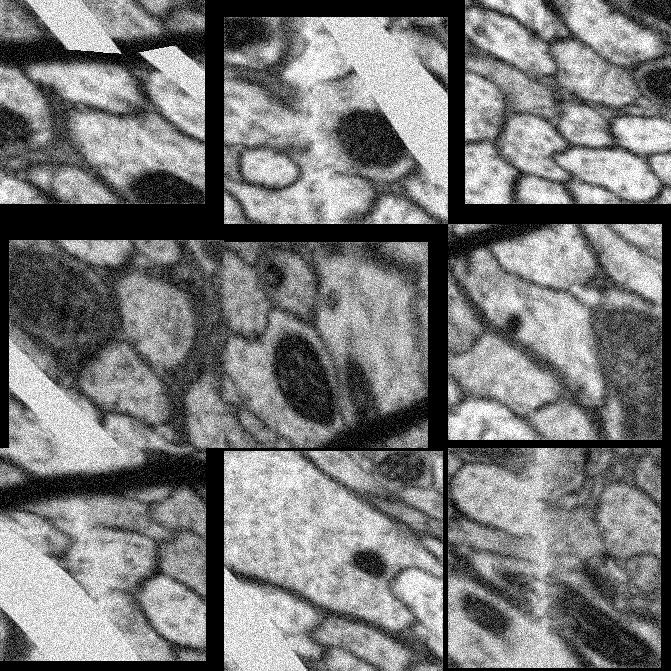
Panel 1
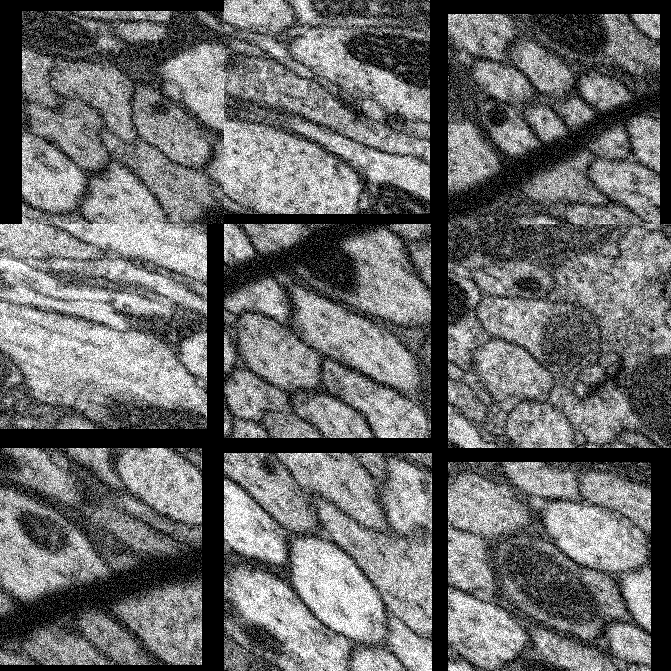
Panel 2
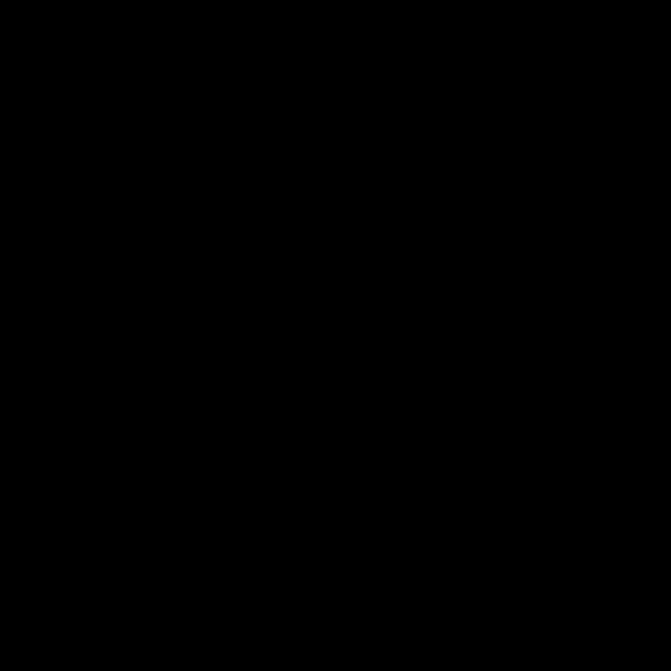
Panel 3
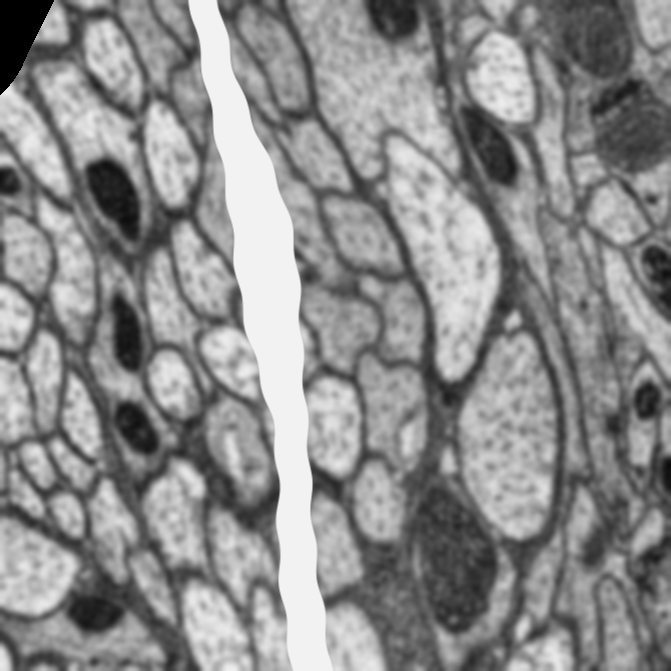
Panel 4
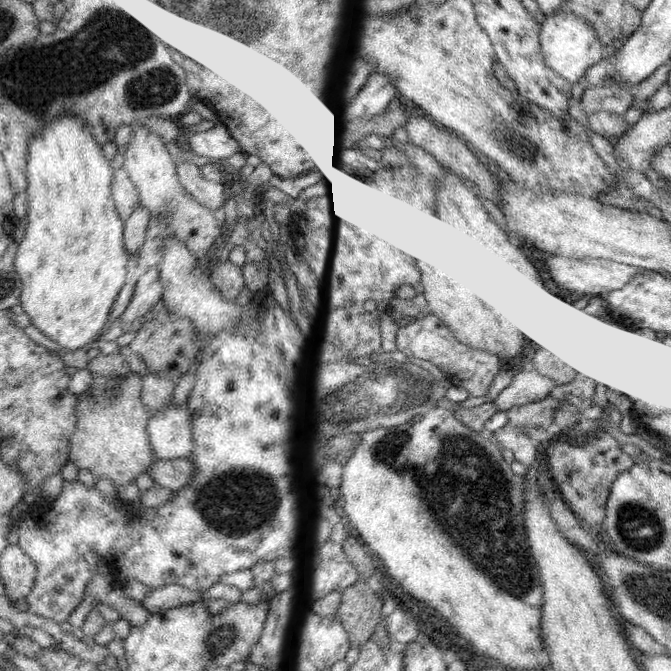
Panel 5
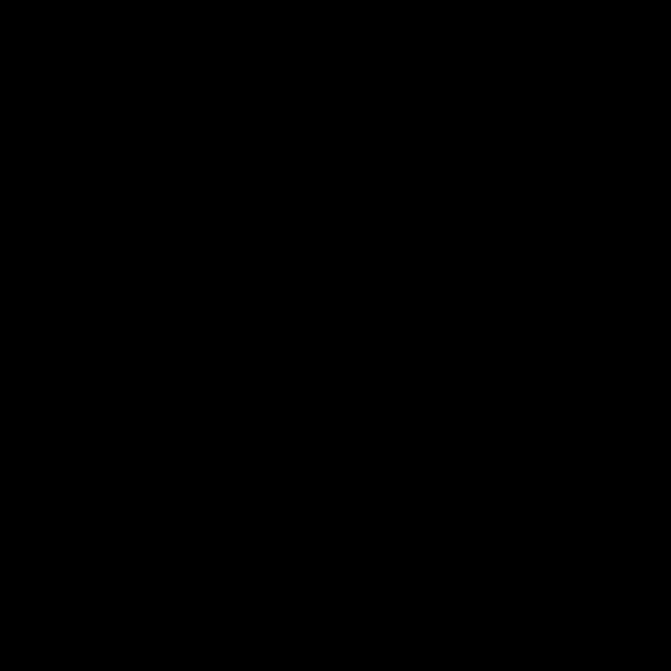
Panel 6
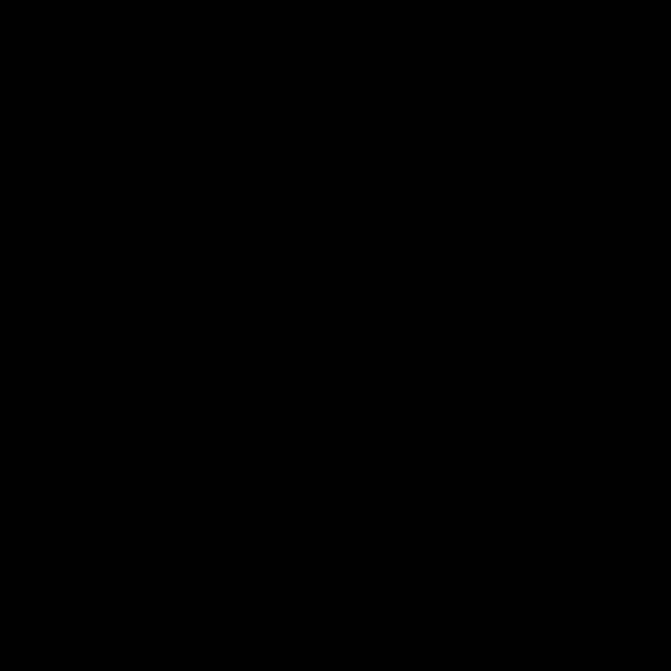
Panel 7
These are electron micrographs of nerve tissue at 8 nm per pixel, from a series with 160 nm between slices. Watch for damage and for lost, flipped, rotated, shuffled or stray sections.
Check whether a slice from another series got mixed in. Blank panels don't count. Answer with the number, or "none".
5

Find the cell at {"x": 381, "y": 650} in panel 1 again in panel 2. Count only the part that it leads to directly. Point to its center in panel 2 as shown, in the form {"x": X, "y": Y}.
{"x": 110, "y": 637}

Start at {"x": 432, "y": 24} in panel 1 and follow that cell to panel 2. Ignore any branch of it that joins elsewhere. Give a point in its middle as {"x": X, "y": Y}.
{"x": 277, "y": 235}

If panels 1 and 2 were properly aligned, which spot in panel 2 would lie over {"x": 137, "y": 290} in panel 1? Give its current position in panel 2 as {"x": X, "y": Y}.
{"x": 481, "y": 494}

